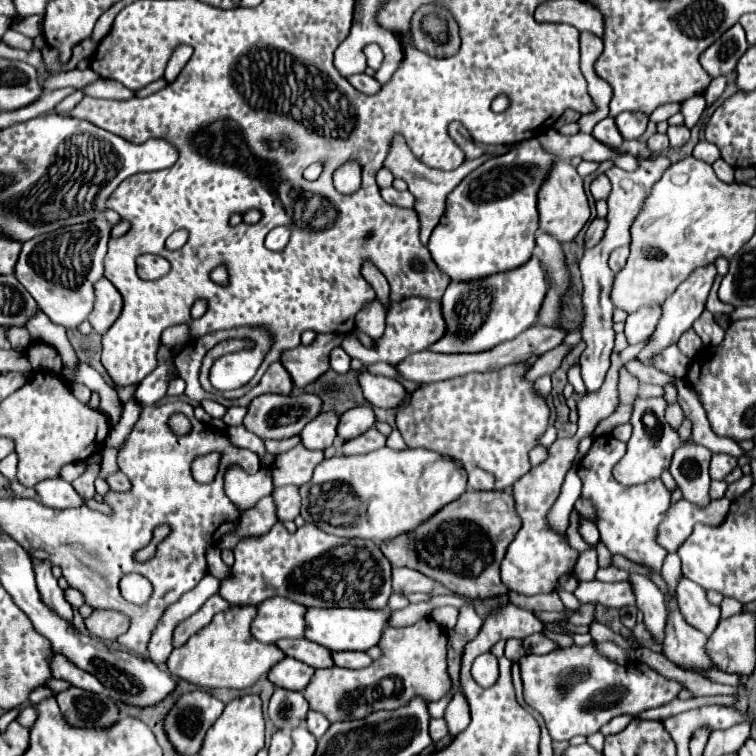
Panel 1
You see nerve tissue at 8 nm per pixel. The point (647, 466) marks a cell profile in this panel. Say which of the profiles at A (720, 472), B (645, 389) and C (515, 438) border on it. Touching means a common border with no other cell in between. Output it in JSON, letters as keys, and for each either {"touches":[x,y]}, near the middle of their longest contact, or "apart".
{"A":"apart","B":{"touches":[650,397]},"C":"apart"}

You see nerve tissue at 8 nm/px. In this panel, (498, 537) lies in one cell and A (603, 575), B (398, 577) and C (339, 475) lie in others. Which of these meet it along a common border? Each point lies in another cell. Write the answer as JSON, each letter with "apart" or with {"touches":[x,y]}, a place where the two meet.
{"A":"apart","B":{"touches":[423,574]},"C":{"touches":[425,521]}}

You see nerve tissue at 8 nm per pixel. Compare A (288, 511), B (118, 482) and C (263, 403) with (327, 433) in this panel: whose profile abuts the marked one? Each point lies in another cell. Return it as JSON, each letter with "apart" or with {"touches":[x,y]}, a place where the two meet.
{"A":"apart","B":"apart","C":{"touches":[309,421]}}

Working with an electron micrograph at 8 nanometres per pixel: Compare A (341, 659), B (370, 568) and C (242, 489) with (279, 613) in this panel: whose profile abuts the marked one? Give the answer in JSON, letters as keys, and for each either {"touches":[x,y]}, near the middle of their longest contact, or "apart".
{"A":"apart","B":{"touches":[284,597]},"C":"apart"}

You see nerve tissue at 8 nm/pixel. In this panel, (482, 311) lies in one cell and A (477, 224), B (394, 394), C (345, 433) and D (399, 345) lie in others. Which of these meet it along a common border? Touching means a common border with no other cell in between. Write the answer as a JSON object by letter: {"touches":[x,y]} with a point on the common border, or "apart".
{"A":{"touches":[492,272]},"B":"apart","C":"apart","D":{"touches":[446,325]}}

